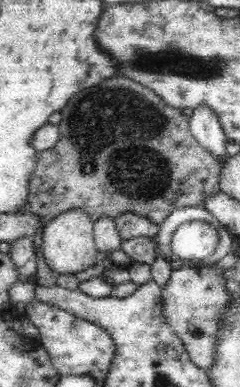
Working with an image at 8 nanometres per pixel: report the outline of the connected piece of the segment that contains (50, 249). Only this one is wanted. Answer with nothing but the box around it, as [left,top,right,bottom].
[43,210,97,276]

